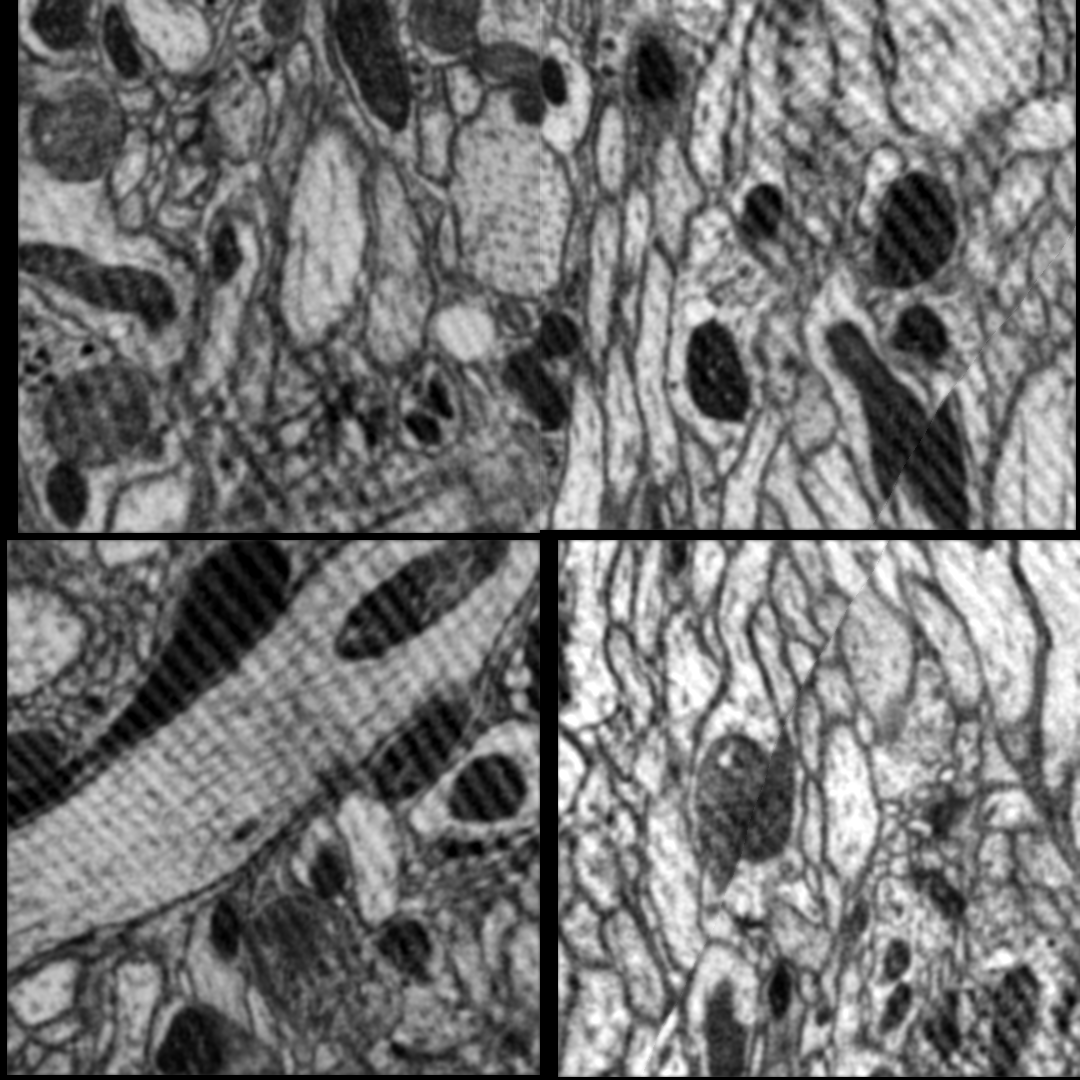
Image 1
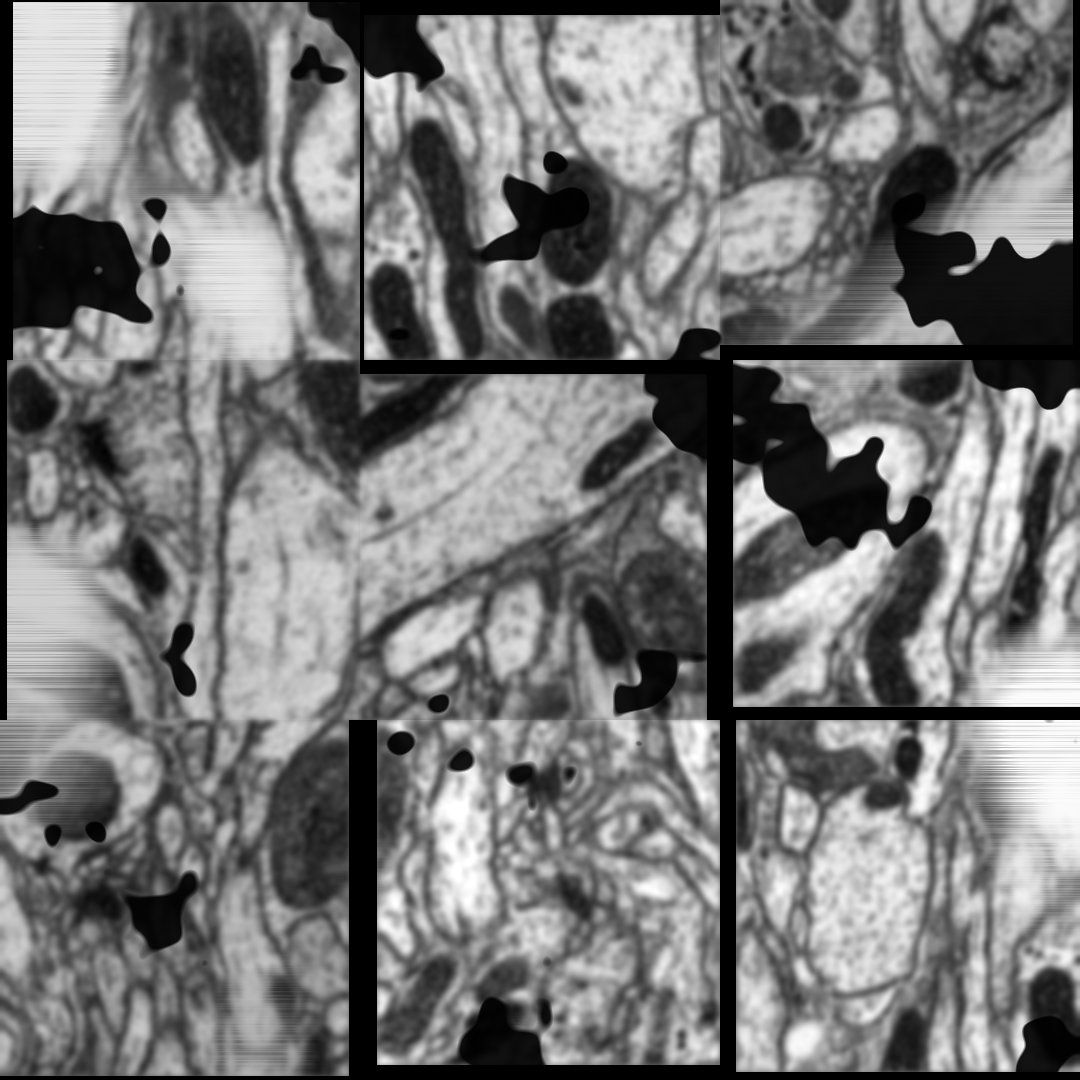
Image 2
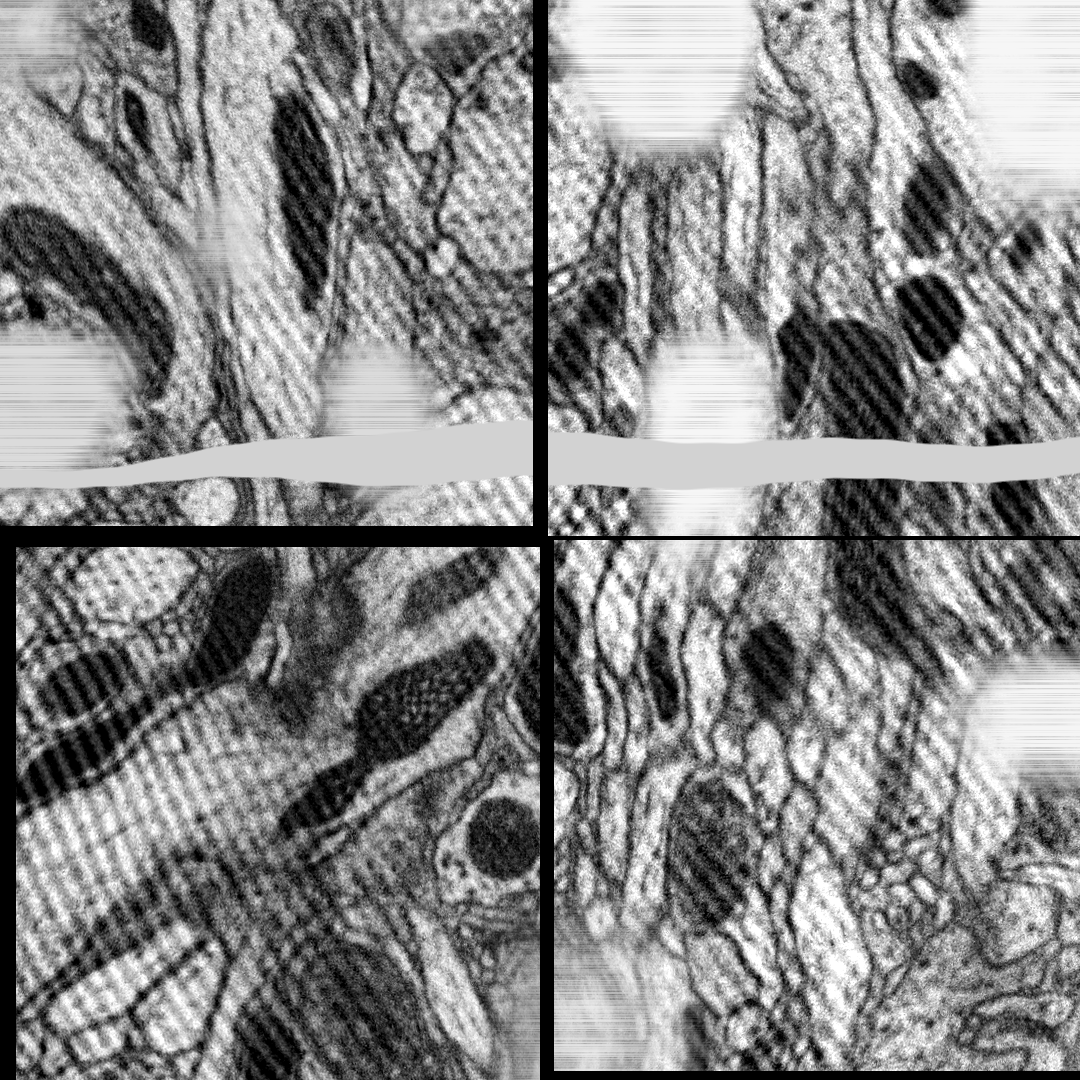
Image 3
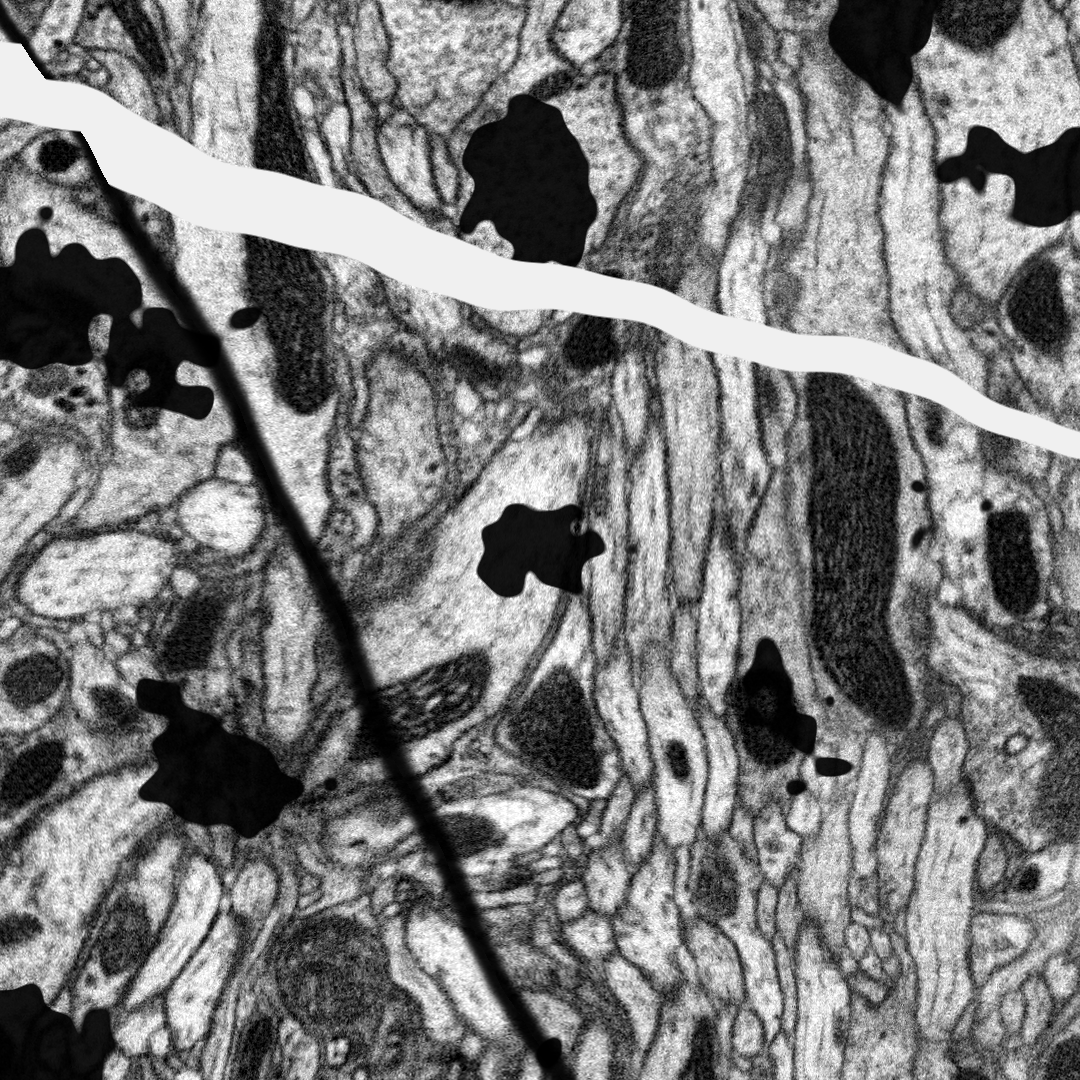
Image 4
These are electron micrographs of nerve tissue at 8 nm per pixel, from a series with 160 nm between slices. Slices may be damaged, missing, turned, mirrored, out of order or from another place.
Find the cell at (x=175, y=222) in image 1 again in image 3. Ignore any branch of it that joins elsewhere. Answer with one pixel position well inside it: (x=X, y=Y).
(x=174, y=214)

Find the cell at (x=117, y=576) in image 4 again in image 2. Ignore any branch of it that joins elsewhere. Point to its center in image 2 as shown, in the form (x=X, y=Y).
(x=774, y=223)

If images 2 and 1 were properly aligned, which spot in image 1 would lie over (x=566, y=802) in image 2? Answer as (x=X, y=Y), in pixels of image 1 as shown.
(x=940, y=818)

